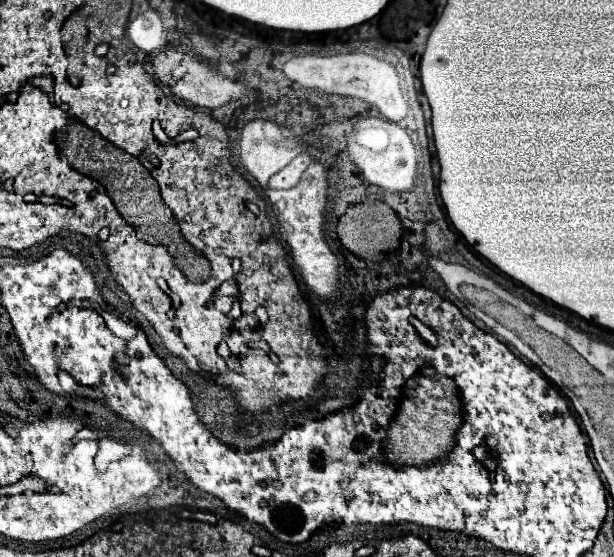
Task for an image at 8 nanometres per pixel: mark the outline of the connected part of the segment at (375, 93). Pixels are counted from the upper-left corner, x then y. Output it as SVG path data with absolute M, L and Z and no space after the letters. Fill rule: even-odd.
M354 52L354 54L336 54L336 56L296 56L284 64L284 74L290 82L300 84L302 88L320 90L326 94L338 94L338 96L350 96L360 98L380 110L388 120L400 122L406 112L408 104L404 100L398 72L392 64L382 62L374 56Z

